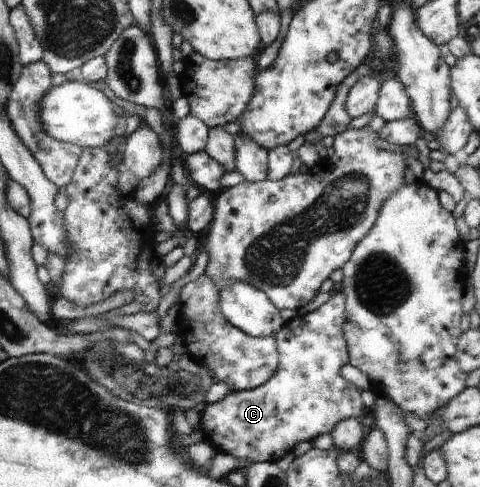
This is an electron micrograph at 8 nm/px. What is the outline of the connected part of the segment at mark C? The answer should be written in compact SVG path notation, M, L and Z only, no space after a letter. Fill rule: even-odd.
M338 293L316 311L284 322L282 330L272 336L277 346L279 361L270 380L252 390L230 392L217 403L206 403L199 415L199 429L207 438L206 441L216 451L247 460L249 465L273 462L291 452L298 443L312 443L321 435L332 434L336 425L343 420L361 419L365 408L361 399L362 391L341 375L342 367L349 363L349 354L343 337L343 329L347 323L345 314L345 298L343 294Z

